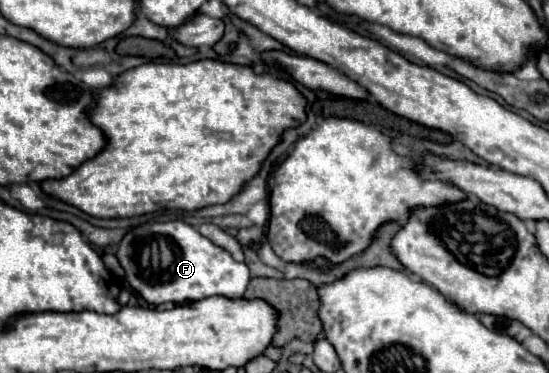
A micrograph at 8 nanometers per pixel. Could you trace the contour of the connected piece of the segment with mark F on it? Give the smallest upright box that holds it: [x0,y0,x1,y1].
[116,220,250,304]

